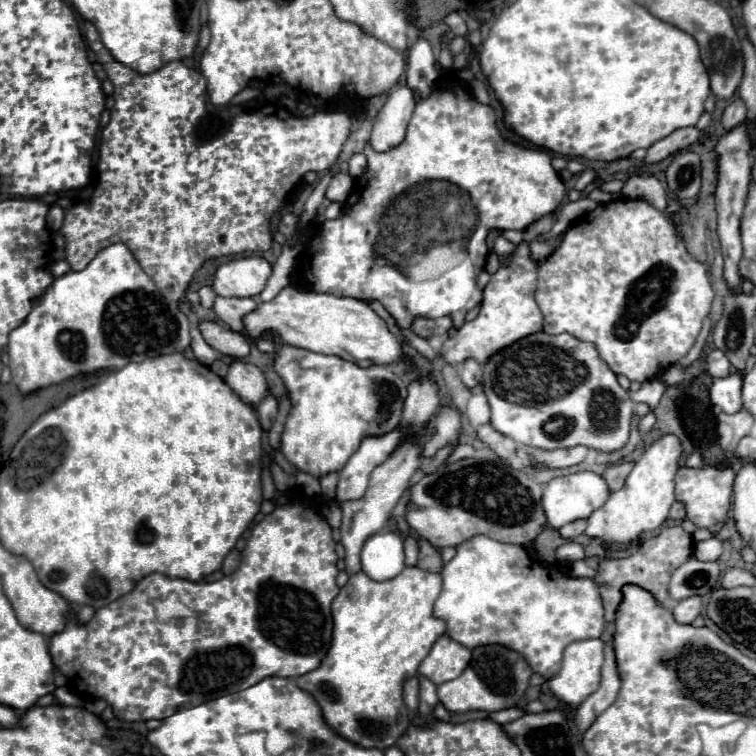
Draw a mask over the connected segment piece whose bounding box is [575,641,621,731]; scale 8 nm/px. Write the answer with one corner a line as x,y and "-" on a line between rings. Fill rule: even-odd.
609,641
605,645
605,663
603,663
603,671
601,671
601,685
575,711
575,723
577,723
579,731
585,731
595,721
595,717
599,713
603,713
615,701
619,687
621,687
621,679
619,679
617,667
615,667
613,641

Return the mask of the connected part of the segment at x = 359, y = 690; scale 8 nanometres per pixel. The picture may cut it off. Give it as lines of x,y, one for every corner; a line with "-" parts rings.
405,567
397,577
389,581
373,581
363,571
349,577
347,585
339,591
333,601
333,641
327,657
319,665
319,669
297,677
299,689
311,693
321,711
325,723
343,739
361,745
387,749
395,745
399,735
409,725
409,711
403,703
401,689
405,677
417,675
419,663
427,657
427,651
435,643
439,635
445,633
445,623
433,617
433,603
441,591
441,575
427,573
417,567

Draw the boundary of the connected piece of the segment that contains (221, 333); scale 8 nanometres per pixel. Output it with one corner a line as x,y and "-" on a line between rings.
201,323
201,333
205,337
205,341
221,351
223,355
229,355
229,357
247,357
249,351
251,351
251,343
247,337
243,337
241,333
237,331
231,331
229,327
225,325
219,325
219,323

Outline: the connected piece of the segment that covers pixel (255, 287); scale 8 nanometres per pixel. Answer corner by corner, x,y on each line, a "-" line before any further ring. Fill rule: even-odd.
251,255
221,265
213,275
213,291
221,297
257,297
271,275
267,259

